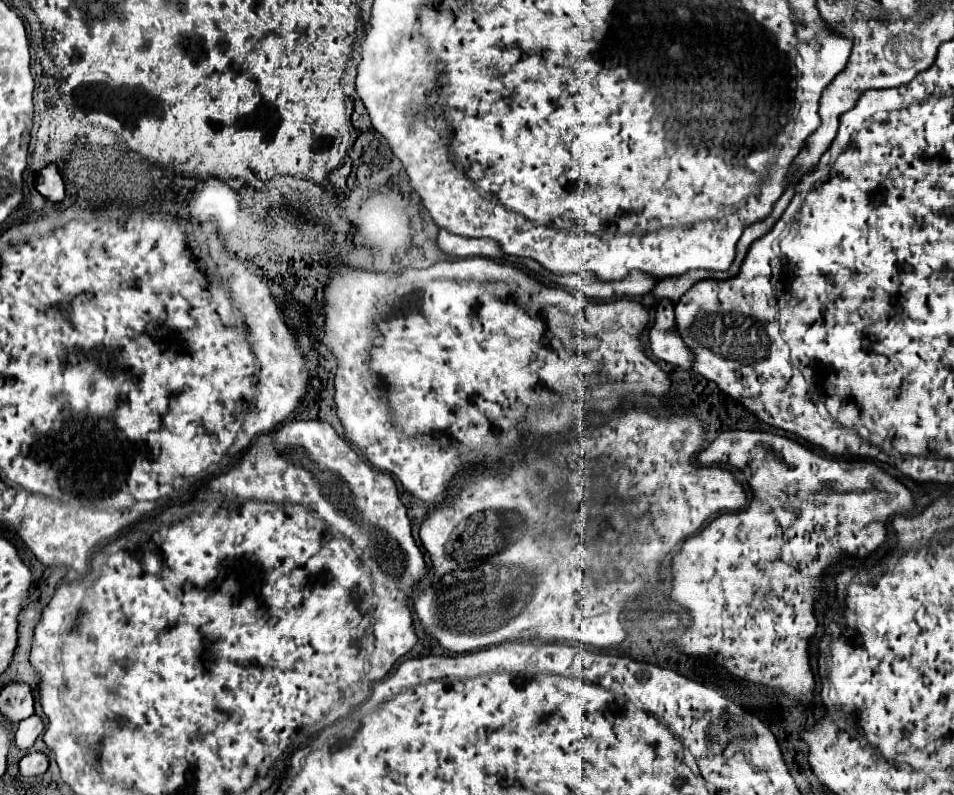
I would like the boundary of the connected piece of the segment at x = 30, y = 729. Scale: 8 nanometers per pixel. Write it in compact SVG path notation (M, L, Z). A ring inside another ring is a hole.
M32 715L32 717L24 719L24 721L18 725L18 729L16 729L16 733L14 733L14 745L16 745L18 749L22 749L22 751L28 751L28 749L34 745L36 737L38 737L42 731L44 731L42 719L40 719L38 715Z

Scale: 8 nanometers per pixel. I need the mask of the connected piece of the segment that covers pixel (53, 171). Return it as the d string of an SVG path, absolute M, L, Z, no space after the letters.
M48 165L46 169L40 171L36 189L40 195L50 199L52 203L60 203L64 199L64 181L62 181L56 165Z

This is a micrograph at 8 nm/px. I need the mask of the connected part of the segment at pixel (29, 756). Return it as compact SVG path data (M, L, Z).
M26 753L20 761L20 777L40 777L48 769L48 757L44 753Z

